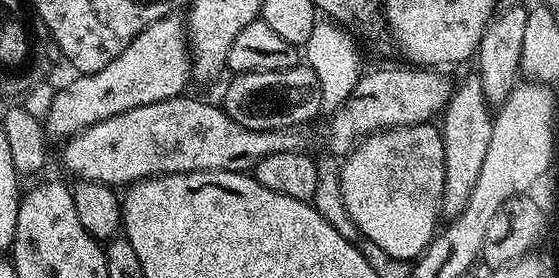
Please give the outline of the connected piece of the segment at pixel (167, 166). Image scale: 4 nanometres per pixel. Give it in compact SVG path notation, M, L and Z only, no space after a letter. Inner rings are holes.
M195 97L192 103L173 103L155 101L151 105L139 105L119 113L121 119L111 117L113 123L105 120L90 125L93 131L85 139L77 139L69 149L69 163L64 170L75 173L74 176L88 179L97 175L94 181L106 183L108 179L121 179L125 185L132 185L138 180L148 179L145 171L154 175L174 175L184 171L240 171L248 172L256 168L265 151L283 153L281 147L288 151L298 150L293 145L293 135L249 135L249 128L241 131L243 125L233 127L229 123L231 116L226 111L217 115L217 110L209 111L212 102Z

